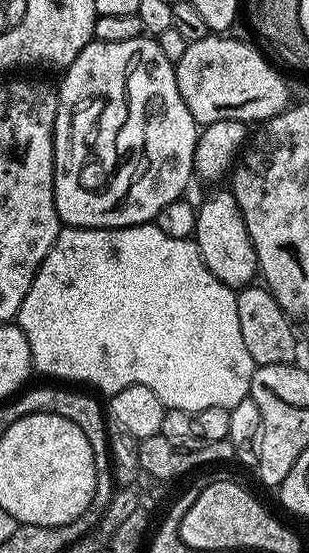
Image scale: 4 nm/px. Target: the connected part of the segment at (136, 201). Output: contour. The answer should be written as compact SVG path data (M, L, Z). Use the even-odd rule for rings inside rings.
M140 36L121 40L120 42L91 41L75 59L70 66L66 67L63 78L62 97L71 105L71 147L67 150L67 159L62 159L61 169L55 176L55 207L59 213L60 223L67 228L78 228L81 230L120 230L126 226L142 226L154 223L155 218L173 200L184 197L183 189L187 181L193 178L193 167L195 164L195 144L197 141L197 123L189 112L181 92L177 88L175 80L175 67L167 58L165 52L161 52L158 41L151 36Z

